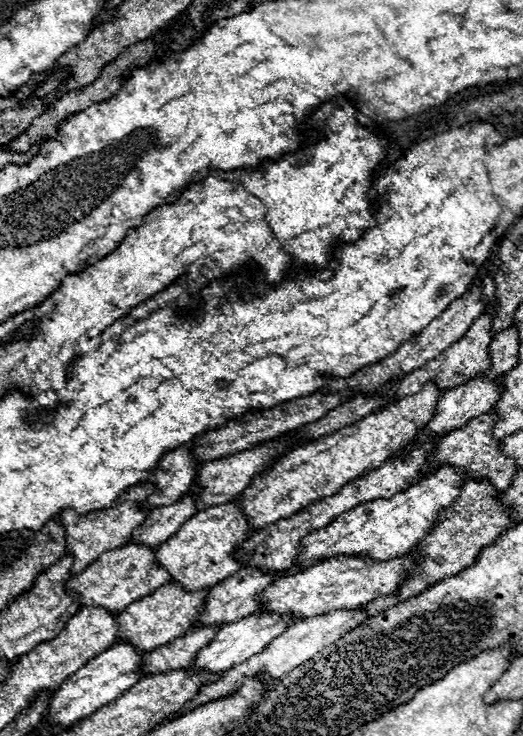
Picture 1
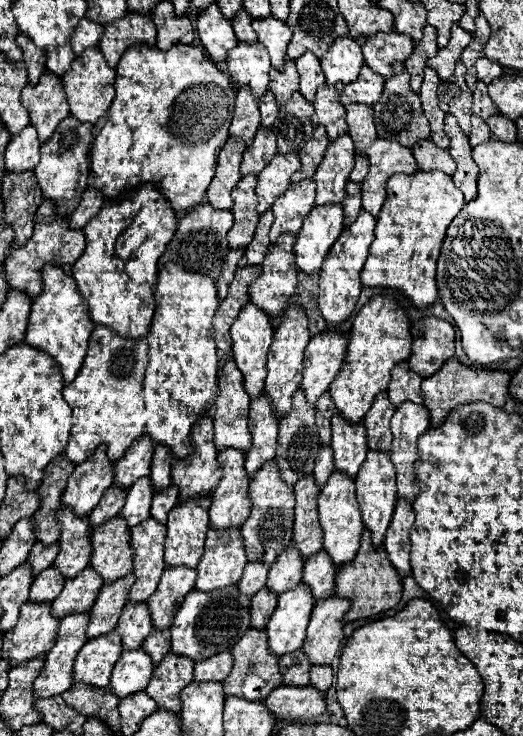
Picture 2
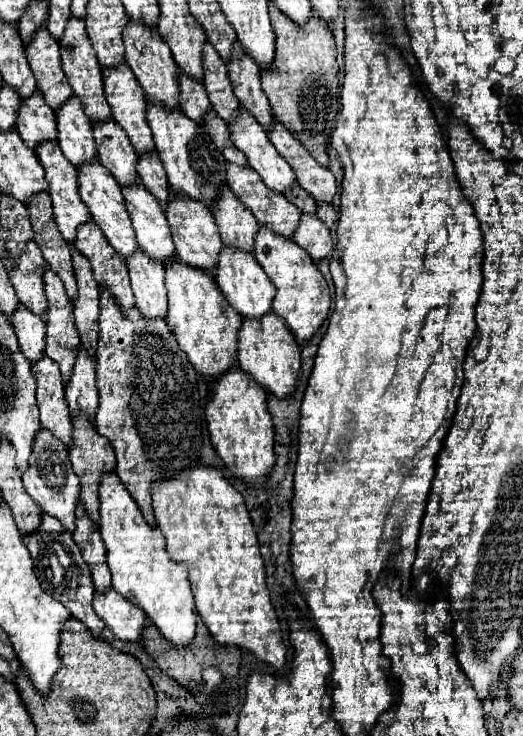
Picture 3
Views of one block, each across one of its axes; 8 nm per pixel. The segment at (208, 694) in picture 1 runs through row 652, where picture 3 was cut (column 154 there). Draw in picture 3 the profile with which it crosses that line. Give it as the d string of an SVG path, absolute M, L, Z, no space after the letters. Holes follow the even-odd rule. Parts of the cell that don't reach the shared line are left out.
M140 248L126 260L136 306L146 318L166 316L166 288L164 288L164 264L150 258Z

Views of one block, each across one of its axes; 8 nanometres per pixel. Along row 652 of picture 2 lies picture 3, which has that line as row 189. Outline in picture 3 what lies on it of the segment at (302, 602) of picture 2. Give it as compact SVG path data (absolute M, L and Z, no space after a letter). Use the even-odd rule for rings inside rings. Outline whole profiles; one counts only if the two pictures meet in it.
M242 106L232 122L228 122L232 144L244 152L248 164L262 176L264 184L274 192L286 192L294 186L296 174L286 164L286 160L276 152L272 142L268 140L266 130L258 124L258 120L246 112Z

